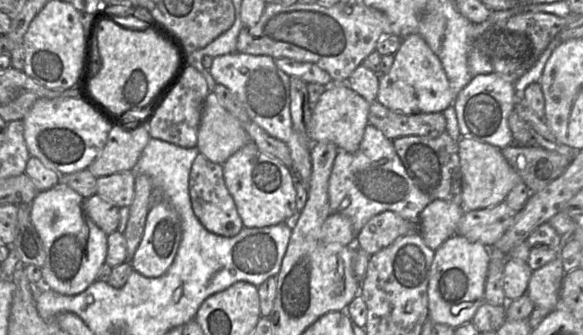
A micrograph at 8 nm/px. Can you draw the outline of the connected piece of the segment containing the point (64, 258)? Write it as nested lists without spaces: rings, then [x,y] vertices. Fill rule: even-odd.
[[[64,182],[40,191],[30,204],[30,218],[42,240],[46,259],[42,285],[64,295],[85,291],[106,261],[107,234],[84,211],[85,198]]]

